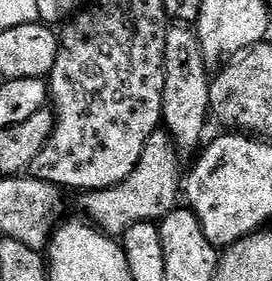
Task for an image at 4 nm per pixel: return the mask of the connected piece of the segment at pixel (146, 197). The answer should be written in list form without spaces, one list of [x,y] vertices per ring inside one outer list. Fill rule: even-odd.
[[[160,128],[145,140],[145,152],[137,160],[137,168],[129,172],[121,184],[104,190],[88,190],[82,195],[83,210],[88,219],[110,238],[122,239],[123,233],[138,222],[158,223],[170,210],[176,209],[181,198],[180,151],[166,129]]]

